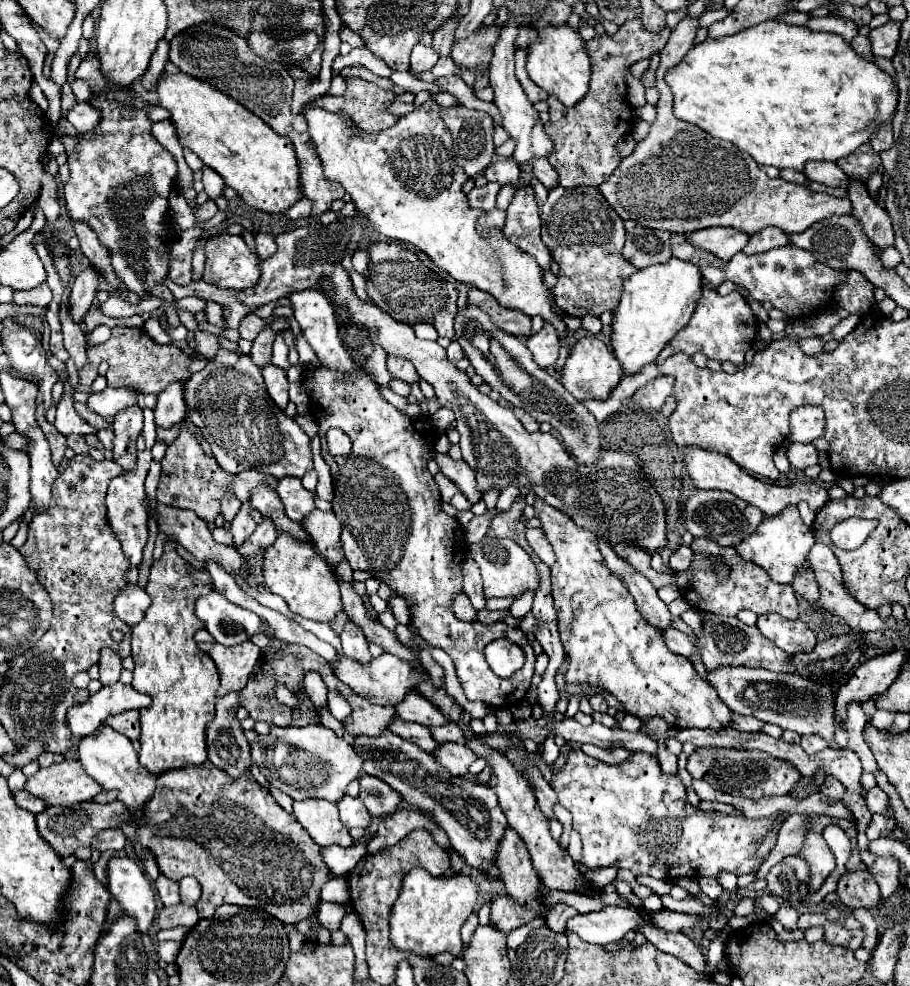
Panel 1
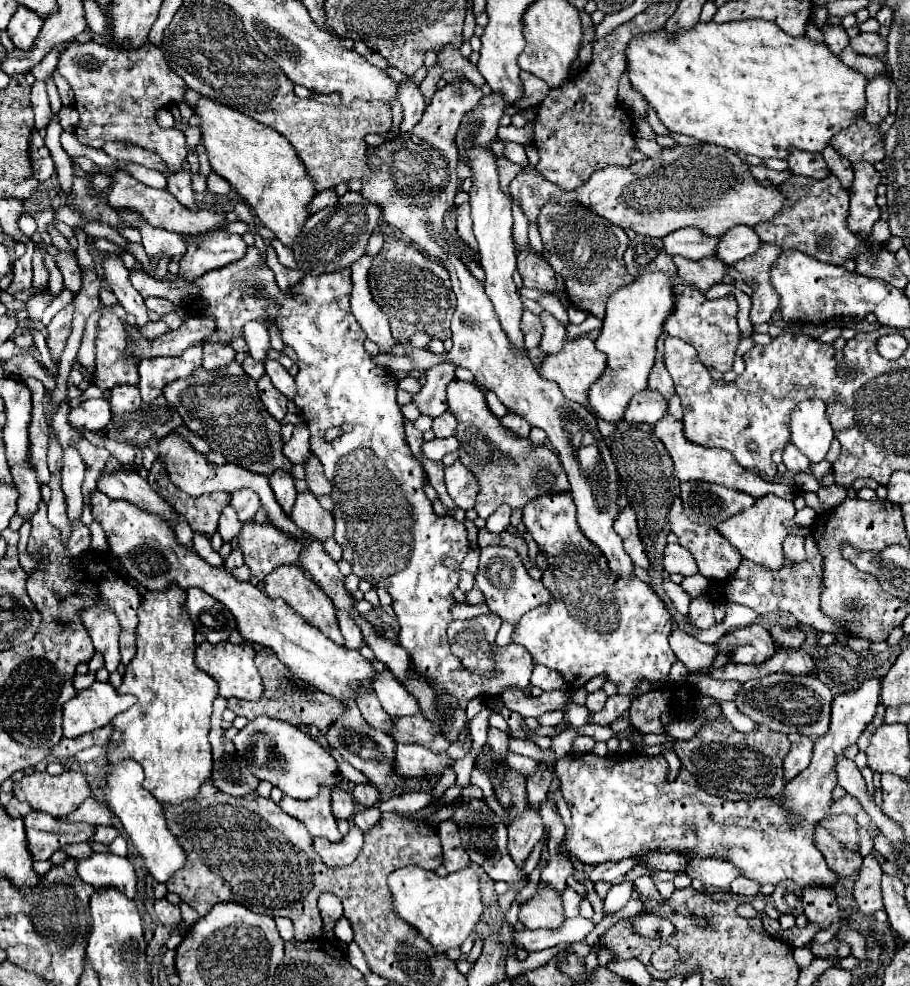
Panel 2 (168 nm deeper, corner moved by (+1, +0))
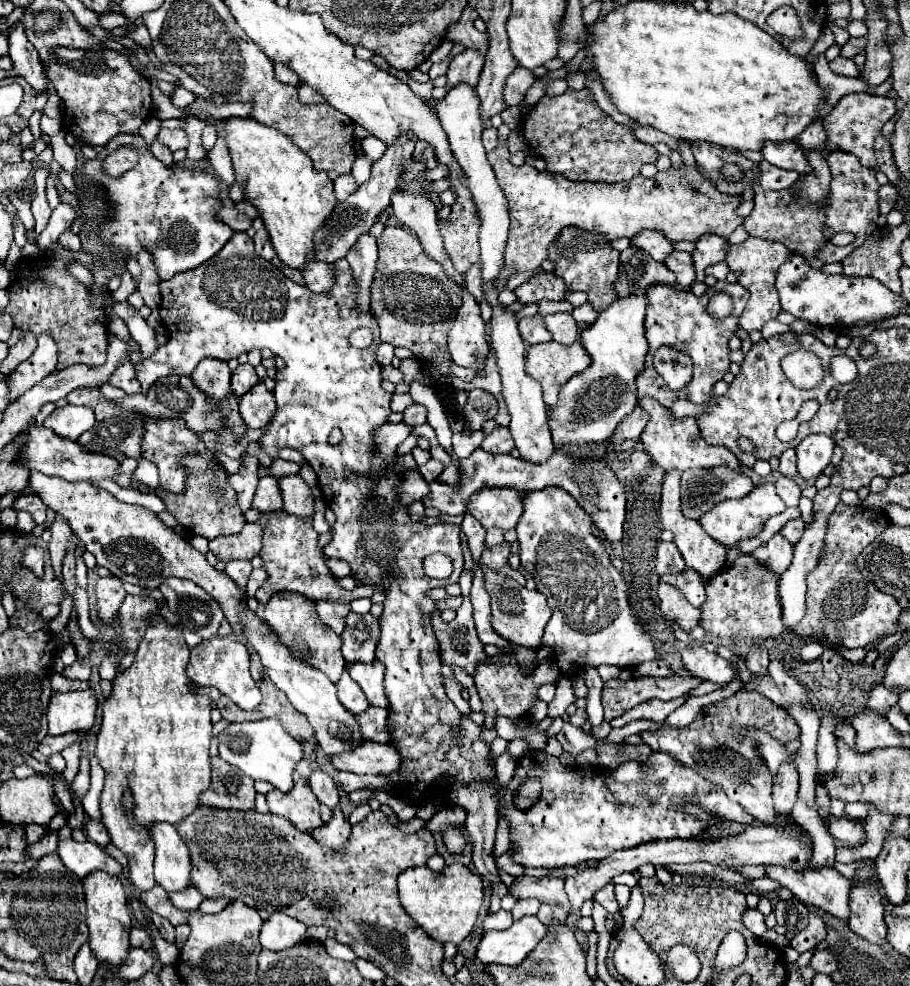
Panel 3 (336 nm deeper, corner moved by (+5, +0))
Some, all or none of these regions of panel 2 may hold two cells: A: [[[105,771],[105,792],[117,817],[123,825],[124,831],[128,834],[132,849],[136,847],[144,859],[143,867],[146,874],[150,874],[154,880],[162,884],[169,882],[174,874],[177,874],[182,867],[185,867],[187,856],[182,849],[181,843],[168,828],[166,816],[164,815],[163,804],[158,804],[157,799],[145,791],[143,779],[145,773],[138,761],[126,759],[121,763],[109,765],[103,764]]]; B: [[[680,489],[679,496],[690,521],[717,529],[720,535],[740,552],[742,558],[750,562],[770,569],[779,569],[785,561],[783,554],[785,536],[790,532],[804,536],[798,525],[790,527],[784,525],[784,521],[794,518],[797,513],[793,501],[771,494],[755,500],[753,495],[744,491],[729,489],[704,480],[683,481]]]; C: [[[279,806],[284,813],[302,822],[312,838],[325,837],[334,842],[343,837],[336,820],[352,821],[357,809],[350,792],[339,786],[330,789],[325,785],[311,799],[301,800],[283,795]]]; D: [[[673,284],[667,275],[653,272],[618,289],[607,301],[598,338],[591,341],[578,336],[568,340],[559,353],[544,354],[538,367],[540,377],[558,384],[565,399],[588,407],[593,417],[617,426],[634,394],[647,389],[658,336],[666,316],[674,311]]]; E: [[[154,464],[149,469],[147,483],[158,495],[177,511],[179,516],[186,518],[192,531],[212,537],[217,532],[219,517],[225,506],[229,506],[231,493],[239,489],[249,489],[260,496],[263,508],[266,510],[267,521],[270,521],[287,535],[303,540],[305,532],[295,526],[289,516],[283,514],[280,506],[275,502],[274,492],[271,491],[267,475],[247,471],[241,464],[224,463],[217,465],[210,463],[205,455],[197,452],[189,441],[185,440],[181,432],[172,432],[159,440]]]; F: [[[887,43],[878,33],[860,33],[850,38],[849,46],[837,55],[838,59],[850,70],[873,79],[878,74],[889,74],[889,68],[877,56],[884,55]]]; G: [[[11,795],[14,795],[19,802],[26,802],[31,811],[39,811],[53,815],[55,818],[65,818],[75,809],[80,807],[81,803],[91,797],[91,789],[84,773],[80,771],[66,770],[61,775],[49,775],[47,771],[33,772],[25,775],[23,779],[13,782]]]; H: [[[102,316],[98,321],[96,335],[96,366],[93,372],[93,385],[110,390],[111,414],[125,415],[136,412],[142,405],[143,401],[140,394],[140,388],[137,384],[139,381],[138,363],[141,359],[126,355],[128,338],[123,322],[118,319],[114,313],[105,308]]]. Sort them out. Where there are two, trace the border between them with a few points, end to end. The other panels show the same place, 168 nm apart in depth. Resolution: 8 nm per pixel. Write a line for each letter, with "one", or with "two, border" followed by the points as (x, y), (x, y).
A: one
B: two, border (754, 499), (752, 504), (723, 519), (715, 528)
C: two, border (331, 789), (330, 808), (336, 819)
D: two, border (594, 341), (594, 345), (606, 359), (605, 367), (586, 392), (588, 406)
E: two, border (159, 457), (168, 478), (186, 493), (199, 496), (211, 491), (224, 491), (229, 495)
F: two, border (849, 45), (855, 52), (876, 56)
G: one
H: two, border (136, 384), (118, 383), (108, 389)

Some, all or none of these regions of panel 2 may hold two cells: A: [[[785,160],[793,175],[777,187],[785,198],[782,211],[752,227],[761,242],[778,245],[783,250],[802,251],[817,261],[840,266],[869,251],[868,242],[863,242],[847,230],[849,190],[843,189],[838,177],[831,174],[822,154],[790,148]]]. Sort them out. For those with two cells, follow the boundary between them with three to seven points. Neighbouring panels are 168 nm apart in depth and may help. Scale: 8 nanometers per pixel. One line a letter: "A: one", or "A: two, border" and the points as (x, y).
A: two, border (793, 174), (818, 179), (831, 174)

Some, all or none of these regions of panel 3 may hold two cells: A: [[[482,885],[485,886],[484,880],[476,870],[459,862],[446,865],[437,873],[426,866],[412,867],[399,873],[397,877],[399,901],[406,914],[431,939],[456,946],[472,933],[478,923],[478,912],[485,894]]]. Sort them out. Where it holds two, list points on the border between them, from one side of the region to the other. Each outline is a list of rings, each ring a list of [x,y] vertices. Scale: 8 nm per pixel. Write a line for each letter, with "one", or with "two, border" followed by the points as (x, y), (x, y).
A: one

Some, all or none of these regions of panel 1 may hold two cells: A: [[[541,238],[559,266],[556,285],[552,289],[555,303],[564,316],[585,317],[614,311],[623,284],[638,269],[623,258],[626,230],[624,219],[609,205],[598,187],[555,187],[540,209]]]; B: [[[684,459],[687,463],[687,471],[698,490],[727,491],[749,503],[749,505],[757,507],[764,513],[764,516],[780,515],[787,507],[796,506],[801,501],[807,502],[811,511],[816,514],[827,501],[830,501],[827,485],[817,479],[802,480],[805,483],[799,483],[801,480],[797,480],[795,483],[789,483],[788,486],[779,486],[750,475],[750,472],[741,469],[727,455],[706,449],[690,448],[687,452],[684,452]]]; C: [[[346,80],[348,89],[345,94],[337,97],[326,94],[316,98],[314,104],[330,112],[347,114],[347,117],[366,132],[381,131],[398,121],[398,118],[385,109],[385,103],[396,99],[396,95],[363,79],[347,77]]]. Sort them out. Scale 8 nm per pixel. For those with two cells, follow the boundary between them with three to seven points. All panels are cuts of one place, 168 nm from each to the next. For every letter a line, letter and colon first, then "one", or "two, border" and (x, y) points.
A: one
B: one
C: one

